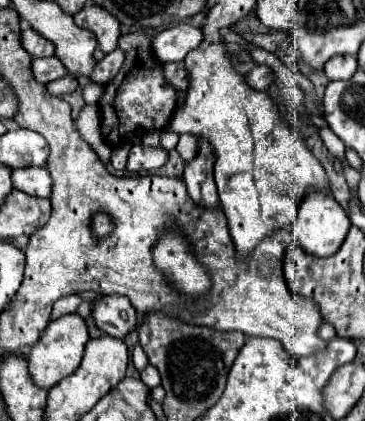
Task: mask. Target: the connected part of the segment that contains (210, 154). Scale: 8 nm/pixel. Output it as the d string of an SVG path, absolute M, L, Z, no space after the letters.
M198 137L198 153L186 165L182 177L196 205L206 209L216 209L220 205L214 183L214 151L204 137Z

